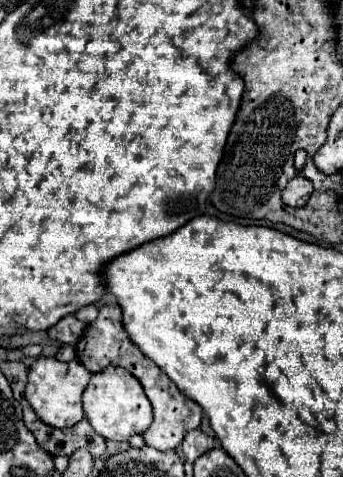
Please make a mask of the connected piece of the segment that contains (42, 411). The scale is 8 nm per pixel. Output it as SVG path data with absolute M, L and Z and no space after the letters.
M39 357L31 367L29 367L29 381L25 385L25 399L37 413L37 417L55 429L65 429L73 427L83 419L83 407L81 407L81 395L91 379L91 373L77 361L61 363L55 357Z

